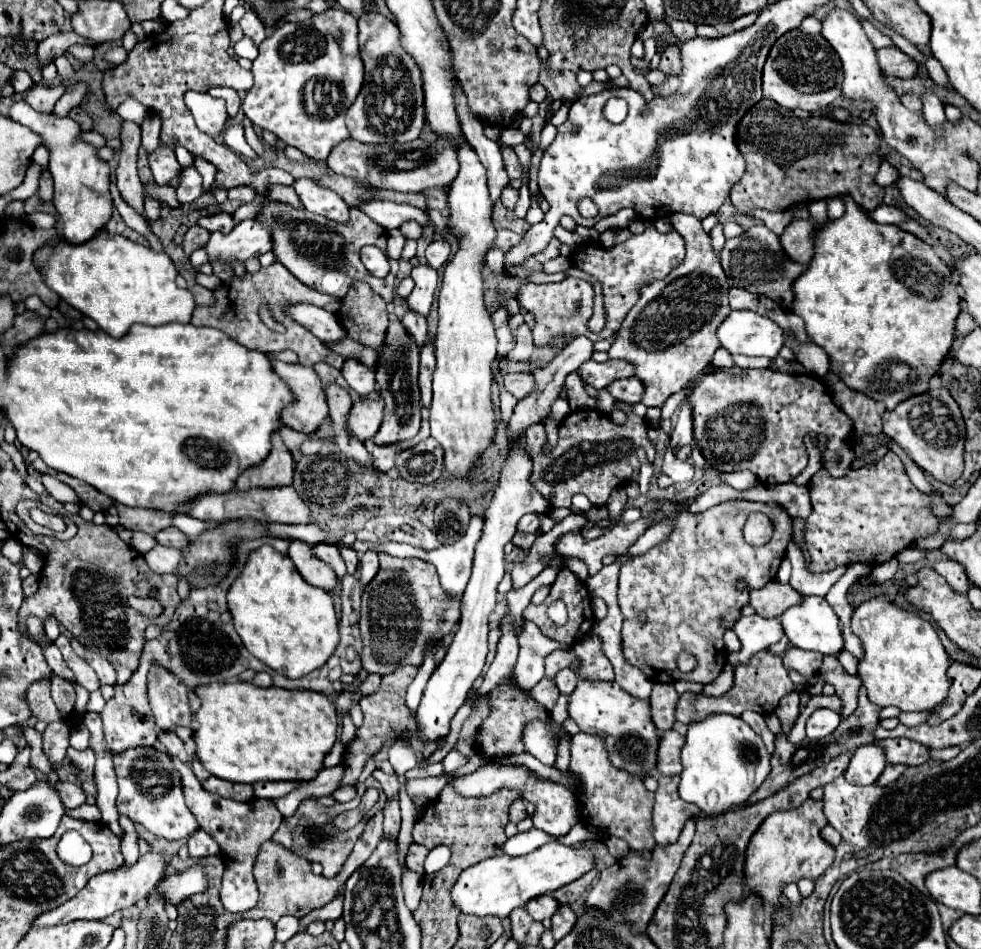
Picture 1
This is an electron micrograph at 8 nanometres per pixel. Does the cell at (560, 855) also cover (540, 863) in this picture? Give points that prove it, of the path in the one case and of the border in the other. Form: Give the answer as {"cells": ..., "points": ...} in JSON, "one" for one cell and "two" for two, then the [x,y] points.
{"cells":"one","points":[[550,858]]}

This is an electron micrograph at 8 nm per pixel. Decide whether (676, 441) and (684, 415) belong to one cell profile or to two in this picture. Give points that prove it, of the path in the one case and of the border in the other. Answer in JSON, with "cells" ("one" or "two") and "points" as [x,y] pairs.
{"cells":"one","points":[[681,428]]}

